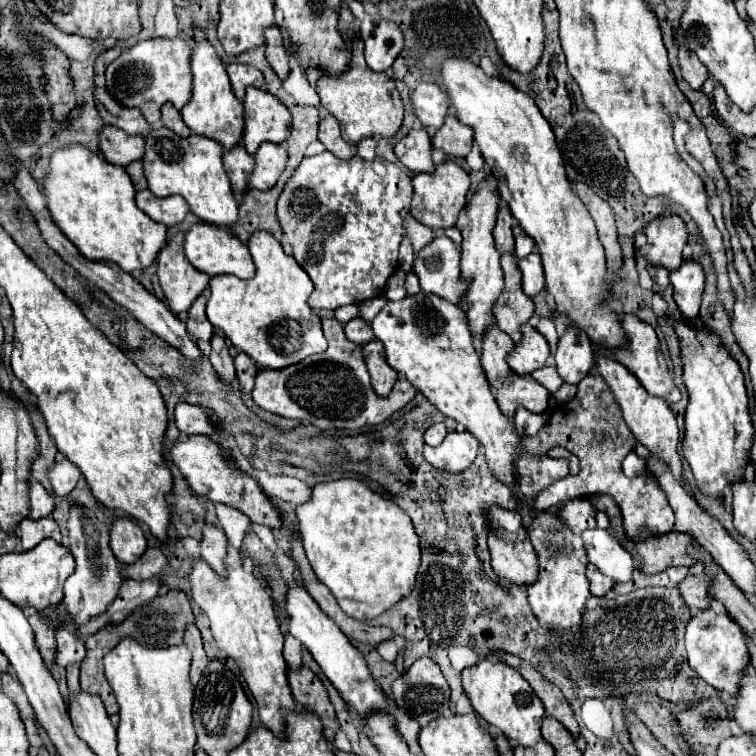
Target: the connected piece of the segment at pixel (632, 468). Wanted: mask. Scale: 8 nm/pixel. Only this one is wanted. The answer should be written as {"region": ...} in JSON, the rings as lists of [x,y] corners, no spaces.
{"region":[[[632,451],[625,457],[622,463],[622,470],[628,478],[640,476],[646,471],[646,460]]]}

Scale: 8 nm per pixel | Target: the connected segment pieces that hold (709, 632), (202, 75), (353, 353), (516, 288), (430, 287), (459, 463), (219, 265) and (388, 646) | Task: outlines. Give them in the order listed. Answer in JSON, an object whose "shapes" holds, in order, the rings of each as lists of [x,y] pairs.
{"shapes":[[[[704,609],[694,615],[686,627],[686,651],[690,667],[716,691],[724,691],[728,695],[736,695],[740,687],[740,675],[744,675],[750,653],[744,641],[744,633],[740,625],[730,615],[716,615],[712,609]]],[[[198,29],[196,35],[196,47],[192,51],[192,75],[194,75],[194,89],[192,89],[192,99],[184,105],[180,111],[184,123],[192,129],[196,135],[204,135],[208,139],[218,141],[222,147],[230,151],[230,147],[236,147],[242,141],[242,131],[244,131],[244,107],[242,103],[234,97],[230,79],[226,75],[226,69],[222,61],[218,59],[214,47],[206,41],[204,33]]],[[[322,319],[324,337],[328,339],[328,349],[320,355],[302,359],[296,365],[284,369],[260,369],[256,375],[256,385],[252,397],[262,409],[296,419],[308,421],[318,429],[362,429],[366,425],[378,425],[390,419],[396,411],[404,409],[414,397],[416,389],[406,381],[404,375],[398,377],[390,397],[378,397],[370,385],[370,375],[362,355],[362,347],[346,339],[344,325],[338,319]]],[[[516,255],[502,257],[504,269],[504,289],[494,305],[494,317],[498,327],[508,333],[514,341],[522,337],[520,325],[524,325],[534,315],[532,299],[522,291],[522,275],[516,263]]],[[[438,235],[418,253],[414,271],[424,293],[434,293],[450,303],[462,299],[466,283],[460,273],[460,249],[446,235]]],[[[450,431],[442,445],[438,447],[424,447],[424,459],[434,467],[450,473],[460,473],[472,465],[478,453],[478,439],[470,431]]],[[[210,223],[194,225],[186,233],[184,251],[186,251],[188,261],[196,269],[208,273],[210,277],[220,275],[220,273],[230,273],[230,275],[236,275],[240,279],[252,279],[256,273],[256,267],[254,267],[254,261],[252,261],[248,247],[242,241],[238,241],[238,237],[226,227],[218,227],[218,225],[210,225]]],[[[388,641],[388,643],[382,643],[380,647],[376,647],[378,649],[378,653],[386,659],[386,661],[394,661],[396,659],[396,655],[398,655],[398,647],[396,647],[396,643],[394,641]]]]}

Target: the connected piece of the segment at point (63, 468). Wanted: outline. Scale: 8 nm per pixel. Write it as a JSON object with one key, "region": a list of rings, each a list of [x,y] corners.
{"region":[[[62,461],[62,463],[54,463],[54,467],[50,467],[50,483],[56,491],[56,495],[66,497],[78,483],[80,479],[80,469],[76,465],[72,465],[70,461]]]}

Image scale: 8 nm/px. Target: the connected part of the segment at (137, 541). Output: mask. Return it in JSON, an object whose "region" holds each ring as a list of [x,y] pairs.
{"region":[[[128,517],[112,521],[110,549],[122,563],[134,563],[146,551],[146,539],[138,523]]]}

